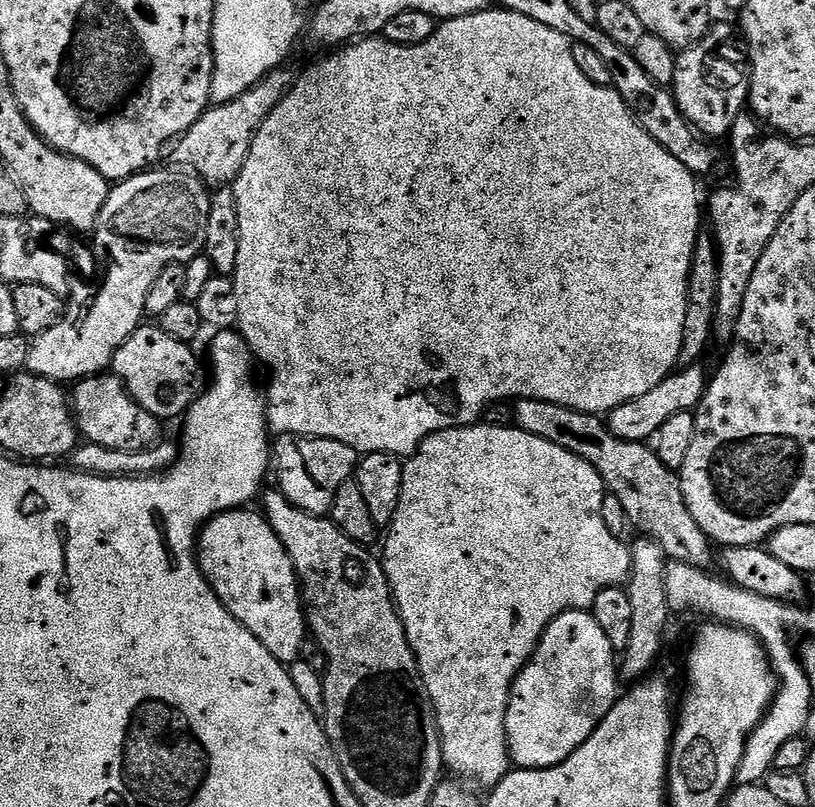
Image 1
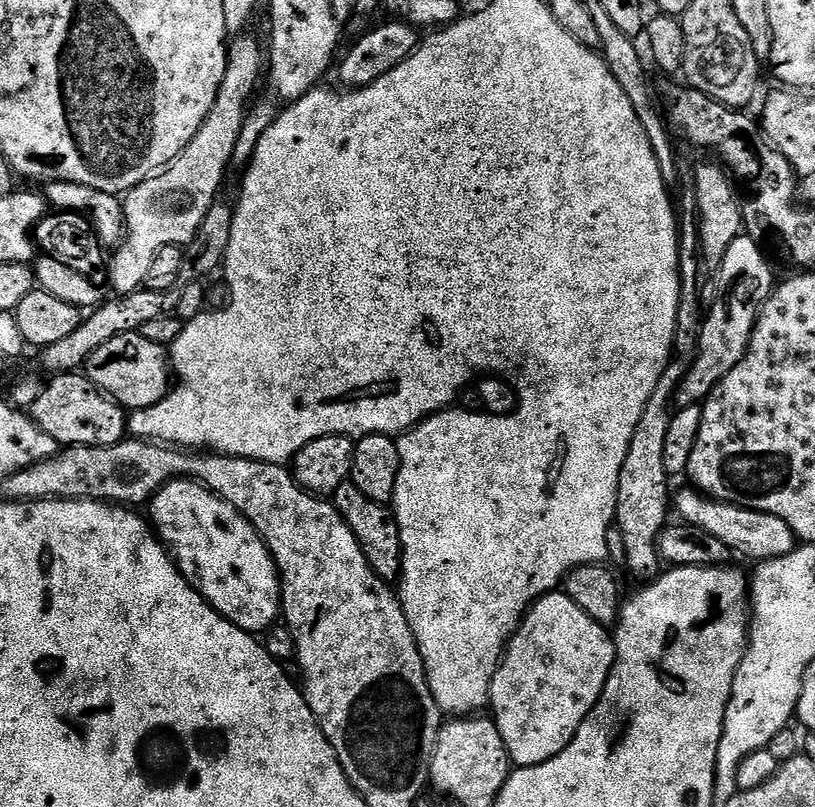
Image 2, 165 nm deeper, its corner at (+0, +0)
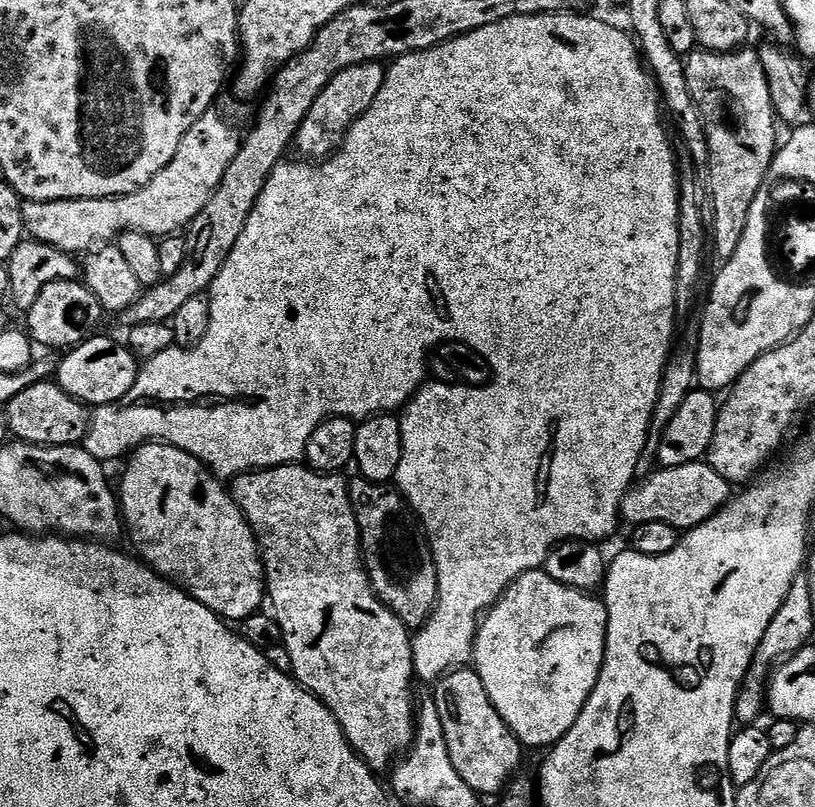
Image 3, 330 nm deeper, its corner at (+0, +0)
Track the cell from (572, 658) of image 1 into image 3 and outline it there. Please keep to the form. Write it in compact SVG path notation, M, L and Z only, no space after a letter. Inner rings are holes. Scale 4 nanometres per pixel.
M543 570L522 574L483 613L471 663L486 686L486 694L490 694L490 702L494 702L494 710L525 749L551 749L578 722L602 670L607 633L608 611L603 599L562 586Z

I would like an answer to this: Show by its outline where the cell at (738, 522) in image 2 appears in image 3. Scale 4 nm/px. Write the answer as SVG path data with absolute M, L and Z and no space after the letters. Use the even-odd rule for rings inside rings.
M706 462L687 464L653 470L639 482L633 483L624 493L620 515L623 523L628 523L628 526L657 520L666 522L677 530L687 530L697 528L702 522L706 522L717 510L723 508L729 499L729 482L722 478L722 474L718 474L718 470L714 470Z

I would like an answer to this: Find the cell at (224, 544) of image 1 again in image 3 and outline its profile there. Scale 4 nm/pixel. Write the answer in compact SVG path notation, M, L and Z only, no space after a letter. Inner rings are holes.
M163 442L141 444L127 457L124 466L120 488L118 484L118 499L127 539L132 539L136 547L135 555L163 580L183 588L225 622L239 622L259 613L266 604L264 560L251 526L240 507L232 501L231 491L220 485L223 483L201 460Z

